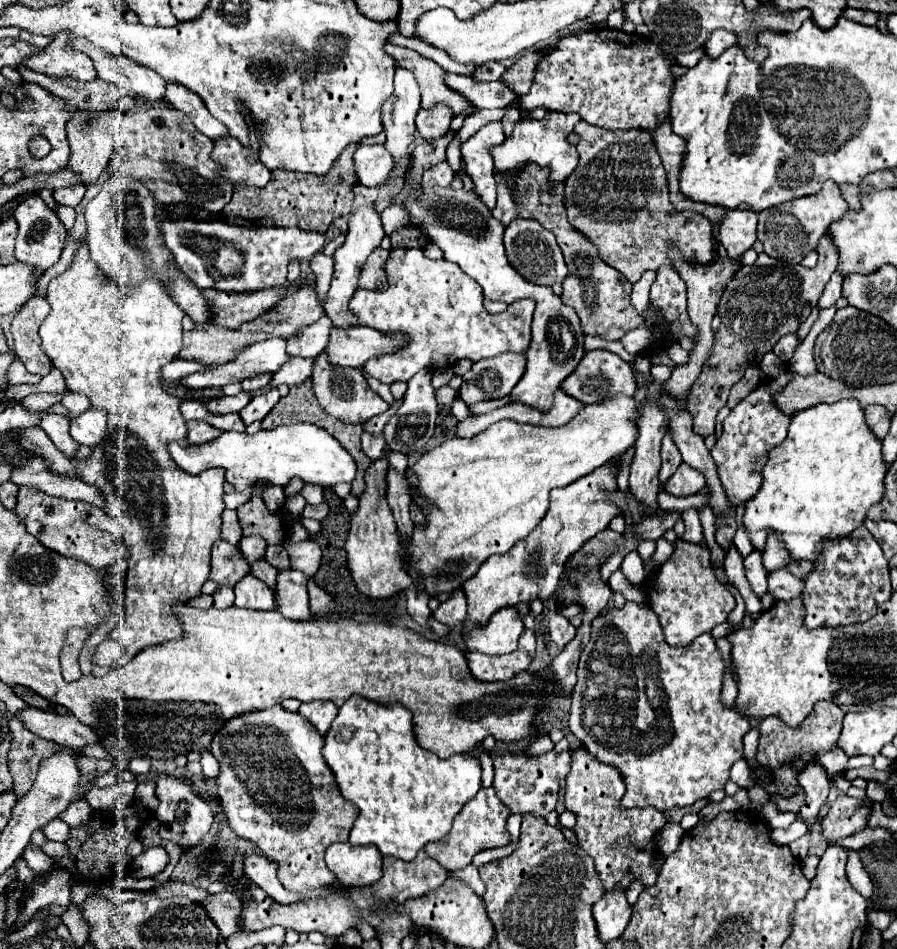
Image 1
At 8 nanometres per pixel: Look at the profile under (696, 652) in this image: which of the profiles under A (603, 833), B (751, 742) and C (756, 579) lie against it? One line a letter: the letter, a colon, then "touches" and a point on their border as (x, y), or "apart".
A: touches (621, 780)
B: touches (743, 743)
C: apart

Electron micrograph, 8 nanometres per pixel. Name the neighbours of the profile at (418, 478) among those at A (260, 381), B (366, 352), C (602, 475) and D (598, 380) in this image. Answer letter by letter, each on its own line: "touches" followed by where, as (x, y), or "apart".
A: apart
B: apart
C: touches (537, 523)
D: touches (608, 400)

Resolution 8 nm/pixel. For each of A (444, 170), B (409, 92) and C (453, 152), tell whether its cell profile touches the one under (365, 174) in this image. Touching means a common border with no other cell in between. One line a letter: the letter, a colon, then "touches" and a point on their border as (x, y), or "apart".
A: apart
B: touches (391, 154)
C: apart

